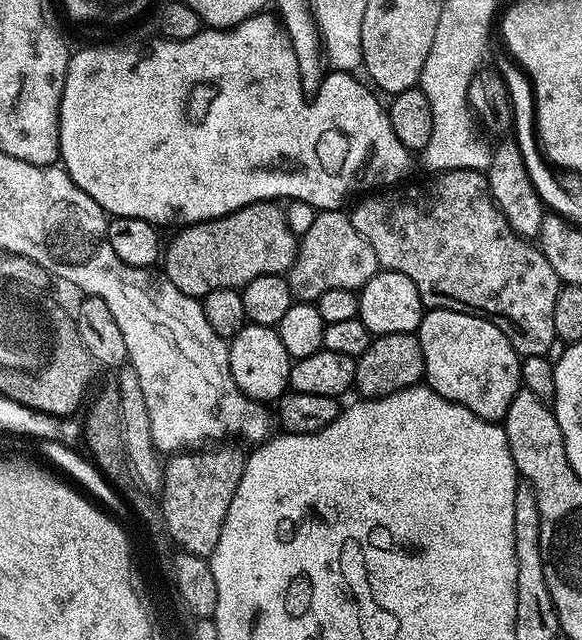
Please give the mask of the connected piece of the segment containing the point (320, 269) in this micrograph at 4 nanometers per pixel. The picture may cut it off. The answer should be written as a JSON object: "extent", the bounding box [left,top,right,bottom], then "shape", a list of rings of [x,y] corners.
{"extent":[288,209,379,303],"shape":[[[323,209],[315,212],[312,227],[300,234],[298,255],[288,274],[290,296],[302,303],[314,303],[324,291],[333,291],[336,287],[358,291],[379,269],[376,251],[372,251],[368,239],[352,227],[349,212]]]}

